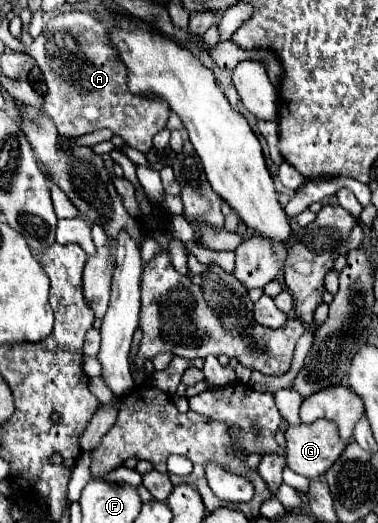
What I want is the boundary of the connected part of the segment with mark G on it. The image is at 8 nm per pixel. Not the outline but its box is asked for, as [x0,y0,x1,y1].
[285,421,345,479]

